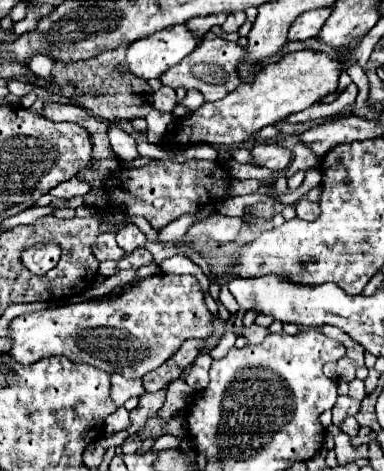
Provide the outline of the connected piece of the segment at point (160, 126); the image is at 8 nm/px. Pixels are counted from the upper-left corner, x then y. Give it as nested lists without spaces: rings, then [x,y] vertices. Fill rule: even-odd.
[[[152,108],[150,114],[146,116],[146,122],[148,122],[148,142],[158,144],[158,136],[162,136],[162,132],[166,132],[170,124],[174,124],[174,114],[164,114]]]

